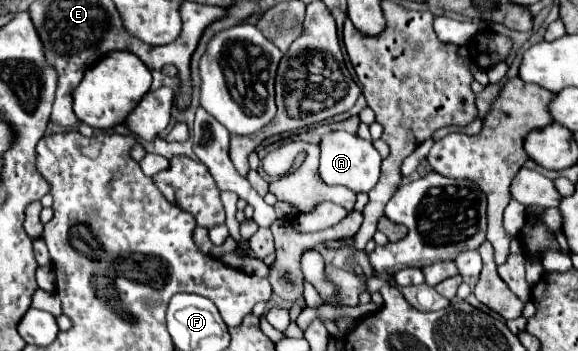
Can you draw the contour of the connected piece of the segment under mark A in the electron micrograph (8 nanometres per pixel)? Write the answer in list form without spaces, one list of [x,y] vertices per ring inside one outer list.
[[[332,131],[320,139],[320,177],[328,185],[342,185],[354,193],[368,193],[380,177],[380,155],[372,147],[372,141],[360,139],[346,131]]]

